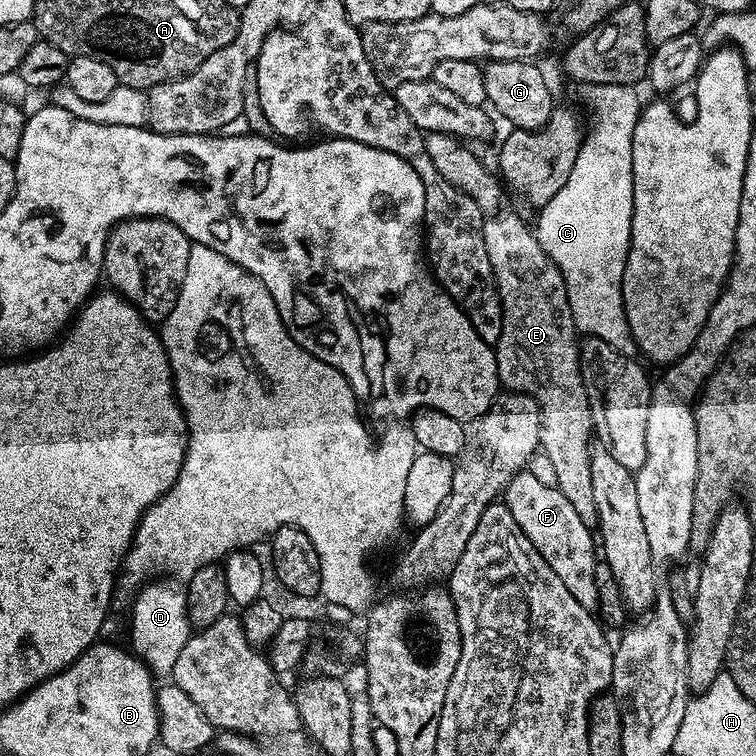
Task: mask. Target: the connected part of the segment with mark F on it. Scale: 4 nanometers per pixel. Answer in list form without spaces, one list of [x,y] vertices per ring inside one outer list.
[[[521,470],[502,493],[502,503],[508,507],[510,514],[514,514],[514,522],[530,538],[534,550],[542,554],[542,558],[562,578],[562,586],[578,598],[578,602],[586,609],[595,609],[598,602],[598,588],[594,586],[594,570],[598,563],[598,548],[594,543],[593,529],[570,506],[570,498],[562,494],[559,488],[538,482],[530,470]]]

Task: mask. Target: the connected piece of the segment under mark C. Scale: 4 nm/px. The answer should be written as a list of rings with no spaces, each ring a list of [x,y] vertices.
[[[589,84],[583,89],[592,125],[587,125],[578,158],[570,178],[546,206],[539,209],[540,216],[534,223],[536,241],[558,266],[566,282],[572,320],[585,337],[593,336],[618,350],[623,356],[635,357],[638,349],[624,309],[622,282],[632,237],[632,138],[634,126],[640,117],[642,99],[635,87],[626,84]]]

